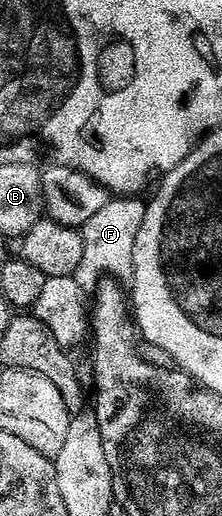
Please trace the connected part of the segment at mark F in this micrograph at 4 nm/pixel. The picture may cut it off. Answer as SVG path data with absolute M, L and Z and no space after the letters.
M121 196L106 201L103 208L95 212L81 228L83 256L73 275L74 282L82 291L94 291L103 277L125 280L133 274L135 235L145 215L145 202L137 196Z

